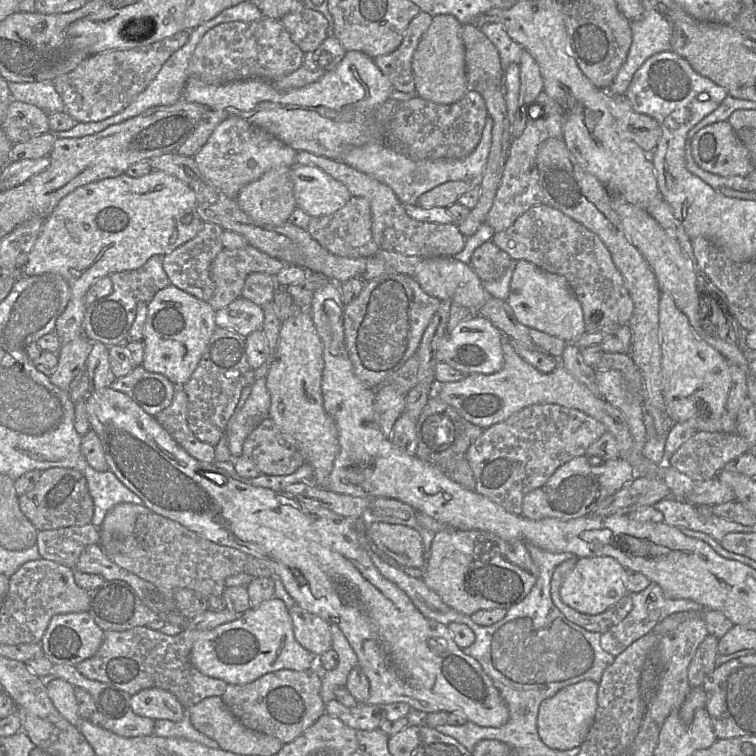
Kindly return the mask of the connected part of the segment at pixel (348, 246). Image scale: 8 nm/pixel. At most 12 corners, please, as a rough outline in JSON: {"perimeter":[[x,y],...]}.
{"perimeter":[[352,196],[306,228],[330,253],[375,256],[367,199]]}

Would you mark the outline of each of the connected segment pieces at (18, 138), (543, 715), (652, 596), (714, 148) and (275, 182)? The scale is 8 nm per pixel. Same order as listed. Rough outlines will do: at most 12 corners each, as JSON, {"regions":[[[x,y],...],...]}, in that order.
{"regions":[[[13,100],[3,130],[14,144],[50,131],[48,114]],[[583,680],[543,700],[542,742],[580,747],[594,721],[598,684]],[[651,582],[632,594],[633,607],[601,634],[613,656],[649,633],[666,617],[700,611],[689,599],[666,598]],[[727,120],[700,129],[691,151],[700,168],[722,177],[755,169]],[[273,168],[237,195],[255,224],[288,222],[291,169]]]}

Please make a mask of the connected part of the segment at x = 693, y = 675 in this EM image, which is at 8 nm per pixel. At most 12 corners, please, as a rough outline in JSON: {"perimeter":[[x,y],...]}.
{"perimeter":[[708,634],[697,648],[687,674],[701,687],[716,668],[718,638]]}

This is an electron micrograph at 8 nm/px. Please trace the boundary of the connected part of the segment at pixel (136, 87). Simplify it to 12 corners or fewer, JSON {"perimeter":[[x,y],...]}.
{"perimeter":[[187,43],[88,56],[52,82],[88,123],[123,111]]}

